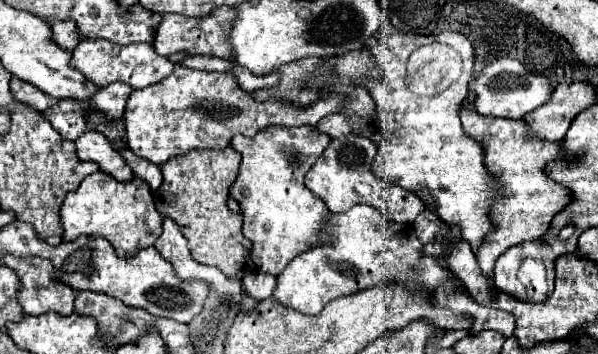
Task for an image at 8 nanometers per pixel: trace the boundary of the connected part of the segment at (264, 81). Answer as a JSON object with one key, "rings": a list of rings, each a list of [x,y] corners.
{"rings":[[[236,66],[236,76],[238,76],[238,82],[240,82],[240,88],[244,88],[246,92],[272,88],[280,82],[280,72],[272,72],[272,74],[266,74],[266,76],[252,76],[250,72],[244,72],[238,66]]]}

